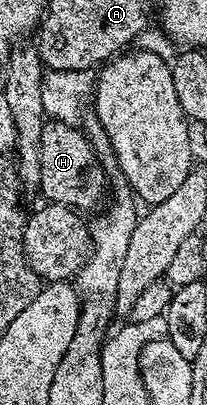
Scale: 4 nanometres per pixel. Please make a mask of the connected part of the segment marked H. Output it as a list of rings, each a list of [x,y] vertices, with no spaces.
[[[51,119],[44,124],[40,139],[40,165],[41,175],[38,192],[43,192],[42,200],[53,205],[68,205],[70,209],[84,211],[91,209],[103,197],[104,189],[108,186],[108,178],[105,176],[105,170],[99,164],[99,158],[95,155],[95,150],[82,128],[74,125],[63,125],[57,120]]]

